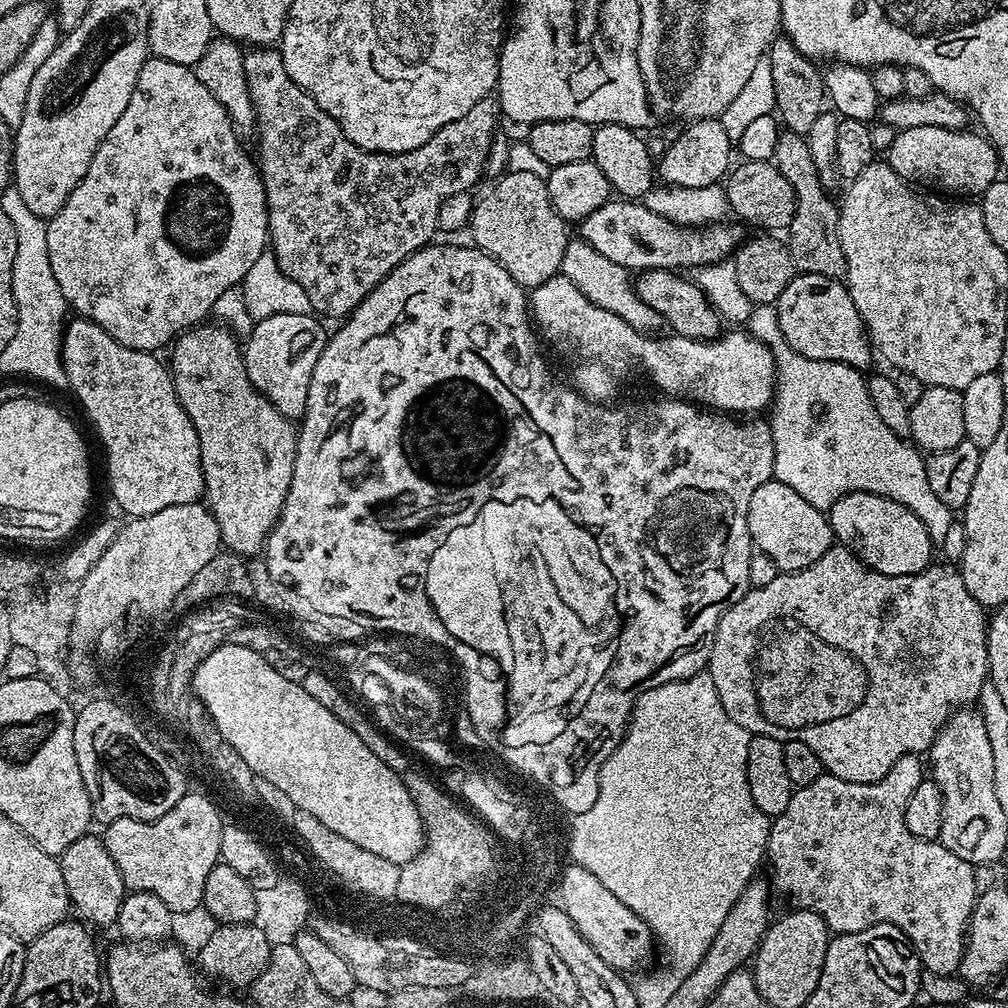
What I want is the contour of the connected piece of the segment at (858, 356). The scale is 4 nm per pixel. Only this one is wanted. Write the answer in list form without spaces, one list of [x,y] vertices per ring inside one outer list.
[[[802,272],[792,277],[790,286],[782,290],[775,302],[778,314],[778,326],[782,330],[782,338],[798,354],[806,358],[818,358],[830,362],[842,362],[852,368],[867,369],[867,364],[874,360],[874,349],[868,339],[868,331],[864,328],[862,318],[858,314],[858,306],[854,306],[854,298],[850,298],[847,283],[835,280],[822,274]]]

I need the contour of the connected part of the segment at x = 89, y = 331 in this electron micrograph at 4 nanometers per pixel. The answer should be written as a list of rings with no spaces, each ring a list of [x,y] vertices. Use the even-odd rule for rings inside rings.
[[[72,318],[65,323],[64,335],[62,337],[62,355],[64,358],[64,373],[68,379],[70,392],[80,399],[84,412],[88,415],[90,423],[96,427],[96,436],[104,443],[104,456],[108,459],[108,488],[116,499],[116,504],[125,512],[125,517],[135,518],[137,516],[149,516],[158,510],[166,510],[166,506],[182,506],[183,504],[197,503],[204,496],[204,475],[200,465],[200,447],[198,446],[198,434],[194,430],[194,422],[186,414],[184,407],[178,402],[172,373],[167,367],[160,365],[160,356],[142,350],[130,350],[122,346],[122,342],[114,342],[102,326],[83,318]]]

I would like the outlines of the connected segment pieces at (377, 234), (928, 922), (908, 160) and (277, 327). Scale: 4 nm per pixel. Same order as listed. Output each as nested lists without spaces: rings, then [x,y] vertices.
[[[249,47],[244,53],[244,65],[246,66],[246,86],[250,90],[250,102],[254,102],[254,114],[256,115],[254,132],[260,135],[258,171],[261,180],[264,181],[264,193],[268,203],[270,250],[276,255],[280,269],[291,280],[298,282],[298,286],[302,286],[302,290],[306,290],[306,298],[310,298],[312,312],[317,317],[340,316],[339,318],[347,318],[407,256],[414,254],[419,248],[426,248],[433,243],[435,236],[432,235],[437,235],[438,232],[438,210],[442,207],[442,202],[446,202],[446,198],[450,198],[450,194],[475,189],[476,179],[480,175],[482,177],[485,175],[490,146],[498,136],[496,119],[501,119],[502,116],[500,105],[492,96],[482,98],[482,102],[477,102],[468,113],[462,114],[462,118],[458,118],[458,122],[450,122],[446,126],[442,126],[442,130],[438,130],[438,134],[434,134],[434,138],[430,138],[430,142],[422,142],[422,146],[418,146],[418,150],[367,152],[354,146],[354,142],[350,142],[350,138],[346,138],[342,126],[338,126],[338,122],[334,118],[330,118],[330,114],[326,114],[326,110],[322,110],[322,106],[318,106],[318,102],[314,102],[314,98],[310,98],[310,94],[306,94],[306,90],[302,90],[302,86],[298,86],[288,77],[286,66],[275,47]]]
[[[903,756],[890,766],[890,770],[876,784],[851,784],[837,776],[821,774],[810,782],[810,786],[802,786],[793,791],[790,798],[790,806],[781,816],[772,820],[772,829],[766,849],[767,867],[772,867],[772,876],[770,875],[770,884],[773,889],[776,888],[784,896],[789,896],[793,900],[795,907],[800,910],[816,912],[826,922],[829,933],[839,934],[841,932],[857,932],[866,930],[875,924],[893,924],[902,930],[902,934],[912,945],[916,955],[920,957],[920,963],[924,972],[933,972],[935,975],[952,976],[959,969],[960,960],[964,957],[964,946],[966,943],[966,933],[968,930],[968,919],[972,917],[972,908],[976,905],[978,887],[976,888],[977,869],[973,865],[962,862],[958,854],[950,854],[946,846],[939,842],[931,840],[919,840],[906,830],[906,802],[910,802],[910,794],[926,779],[926,768],[920,765],[921,757]]]
[[[914,126],[910,130],[899,130],[888,148],[886,162],[913,186],[955,194],[960,198],[979,197],[998,179],[1000,159],[992,141],[979,131],[972,131],[942,130],[942,126]]]
[[[270,314],[270,318],[262,318],[255,321],[252,325],[252,332],[249,333],[242,344],[242,351],[244,354],[244,365],[246,366],[246,374],[250,378],[250,382],[269,400],[273,406],[277,408],[282,415],[293,422],[299,421],[306,410],[306,398],[310,394],[310,378],[314,378],[314,366],[318,366],[318,358],[322,354],[324,345],[326,343],[326,332],[324,336],[324,328],[320,324],[321,321],[312,314]]]

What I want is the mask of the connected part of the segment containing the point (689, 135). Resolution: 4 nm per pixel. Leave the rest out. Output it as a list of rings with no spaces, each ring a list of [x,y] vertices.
[[[723,119],[693,120],[676,136],[676,141],[658,160],[658,176],[665,185],[673,188],[693,188],[719,184],[733,167],[734,141],[726,134]]]

